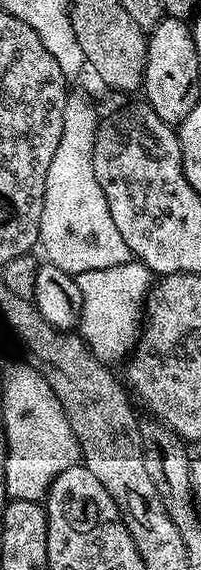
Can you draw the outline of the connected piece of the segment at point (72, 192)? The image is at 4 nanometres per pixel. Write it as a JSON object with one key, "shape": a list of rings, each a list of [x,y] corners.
{"shape":[[[71,90],[67,94],[60,144],[45,180],[44,211],[41,212],[39,246],[40,249],[43,249],[46,255],[45,260],[49,264],[60,267],[61,270],[71,275],[105,267],[122,266],[133,260],[134,257],[131,249],[121,238],[120,231],[116,229],[116,223],[112,220],[107,200],[104,198],[104,191],[101,190],[100,183],[96,182],[96,173],[92,166],[92,151],[95,149],[99,120],[99,114],[96,115],[93,105],[84,92]]]}

